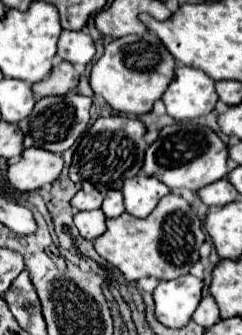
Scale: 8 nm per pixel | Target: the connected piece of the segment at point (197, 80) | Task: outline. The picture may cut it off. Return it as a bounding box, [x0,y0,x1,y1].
[162,66,218,120]

